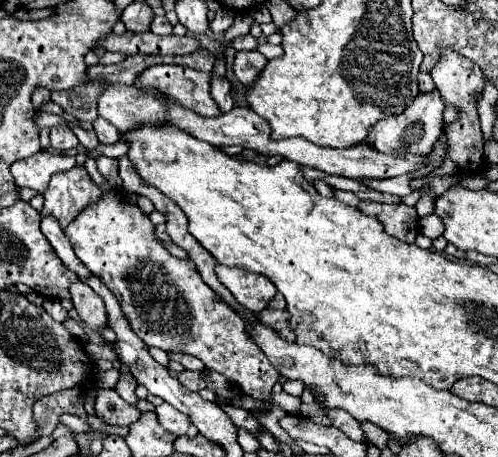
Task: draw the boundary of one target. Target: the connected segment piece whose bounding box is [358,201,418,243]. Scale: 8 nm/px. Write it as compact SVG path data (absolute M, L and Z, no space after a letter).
M360 201L360 211L366 215L374 215L384 223L386 233L404 243L412 243L418 235L418 213L416 207L408 207L404 203L374 203Z

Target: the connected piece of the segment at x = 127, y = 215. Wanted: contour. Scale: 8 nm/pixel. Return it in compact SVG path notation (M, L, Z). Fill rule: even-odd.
M118 191L102 193L100 201L92 201L92 205L88 205L88 209L84 209L84 213L80 213L80 217L76 217L68 229L64 229L64 235L70 239L76 257L116 295L116 301L120 301L122 313L132 325L132 331L146 345L164 349L168 353L182 351L196 355L206 365L206 369L222 373L230 381L238 383L244 395L262 399L268 405L270 389L280 379L280 373L270 365L258 345L252 343L246 331L246 323L240 319L240 315L218 301L216 293L202 281L196 265L192 265L188 259L170 255L166 245L156 237L152 221L146 213L140 211L140 207L130 205Z

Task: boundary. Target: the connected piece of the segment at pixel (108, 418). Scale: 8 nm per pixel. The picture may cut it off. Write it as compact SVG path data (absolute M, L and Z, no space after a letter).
M100 389L94 407L96 415L110 425L130 425L140 417L140 411L128 405L114 389Z

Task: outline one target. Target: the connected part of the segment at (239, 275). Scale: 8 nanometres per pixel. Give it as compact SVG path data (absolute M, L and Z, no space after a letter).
M218 265L216 273L218 279L236 297L236 301L246 309L250 309L252 313L260 313L262 309L266 309L272 297L276 295L274 283L260 273L252 273L246 269L232 269L226 265Z

